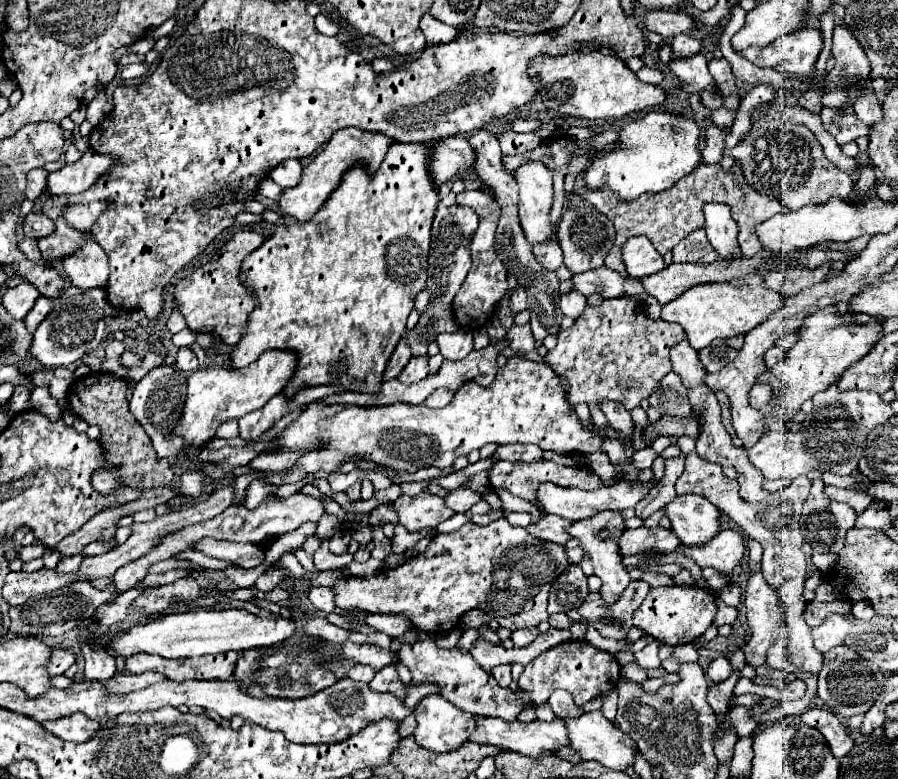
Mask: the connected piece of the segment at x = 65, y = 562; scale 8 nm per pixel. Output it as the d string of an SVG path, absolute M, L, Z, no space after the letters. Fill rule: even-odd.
M81 554L71 556L71 558L63 558L57 564L57 572L77 572L81 568L81 560L83 560Z

